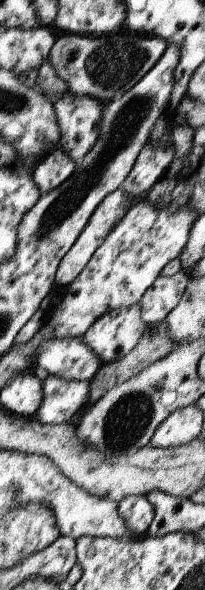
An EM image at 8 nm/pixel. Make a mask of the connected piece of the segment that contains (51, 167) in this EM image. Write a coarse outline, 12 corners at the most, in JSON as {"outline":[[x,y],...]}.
{"outline":[[57,146],[33,167],[42,195],[61,186],[76,162]]}

